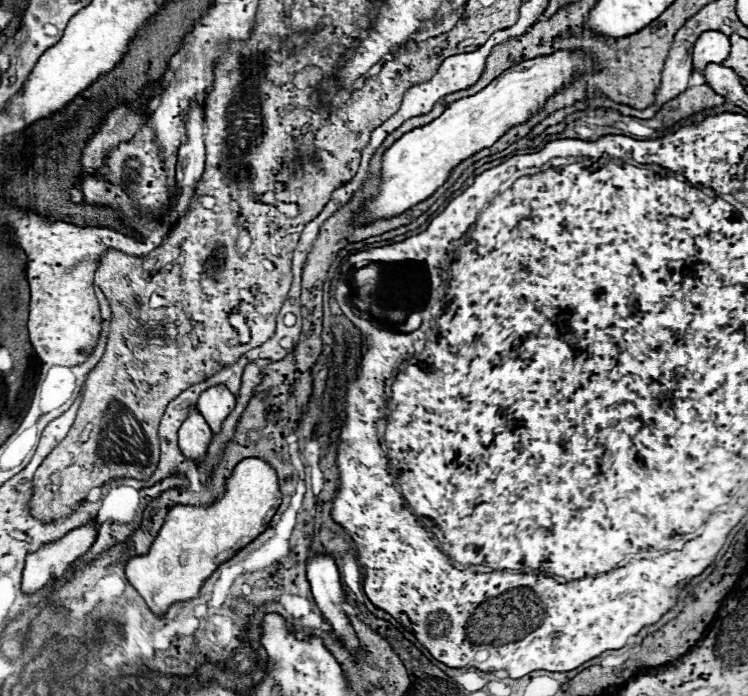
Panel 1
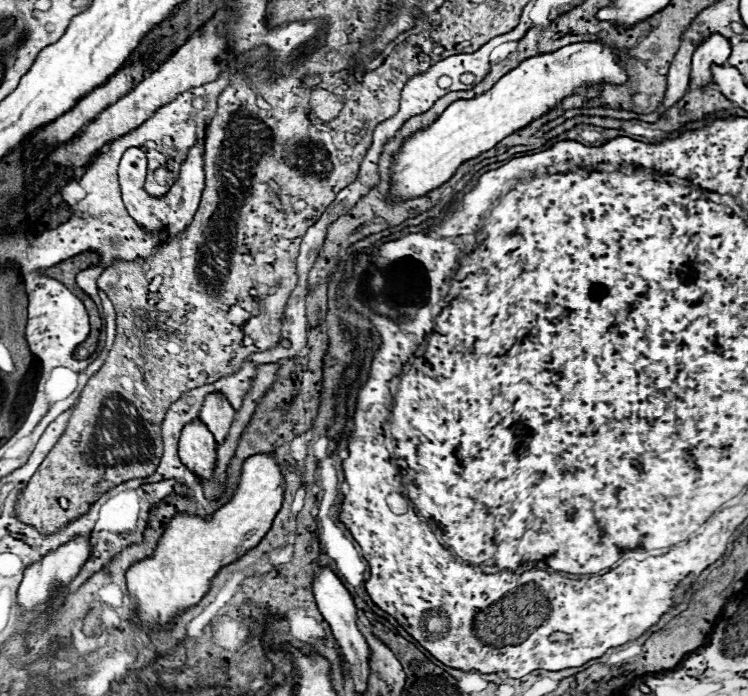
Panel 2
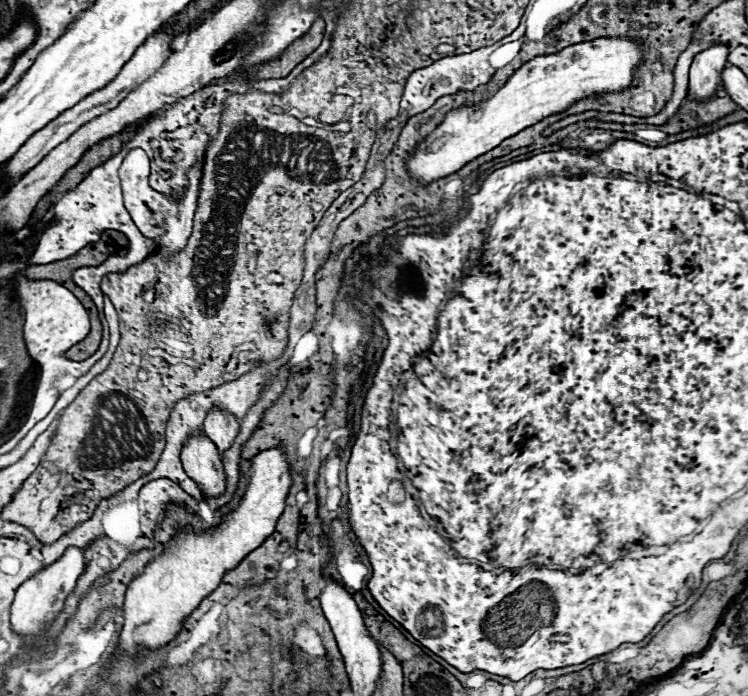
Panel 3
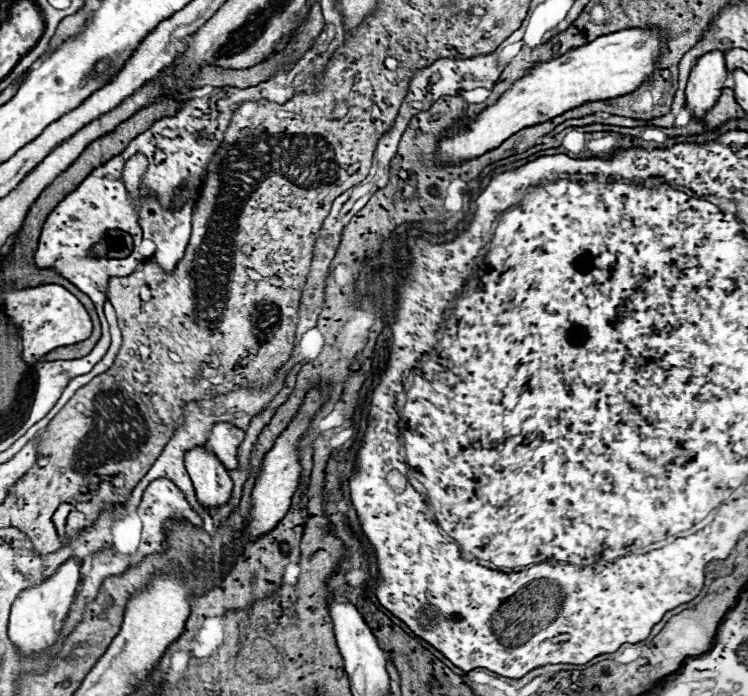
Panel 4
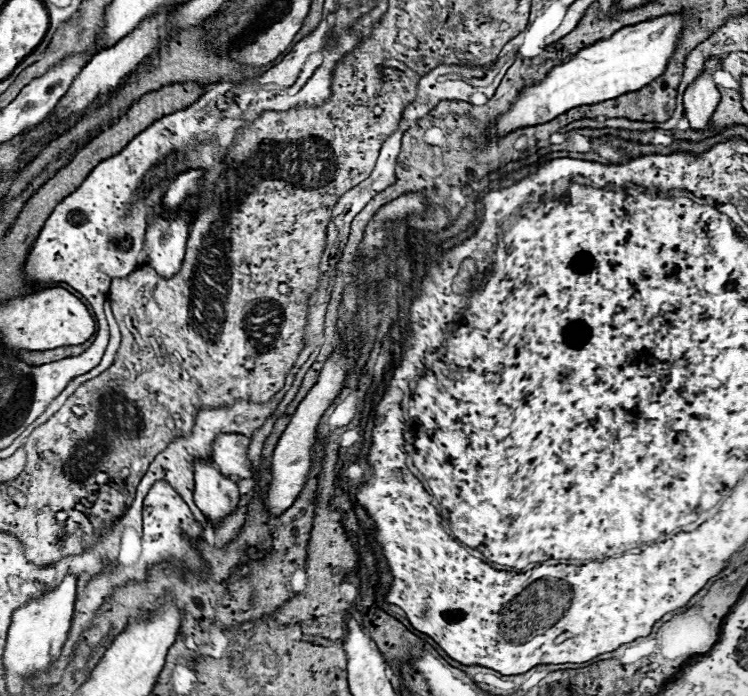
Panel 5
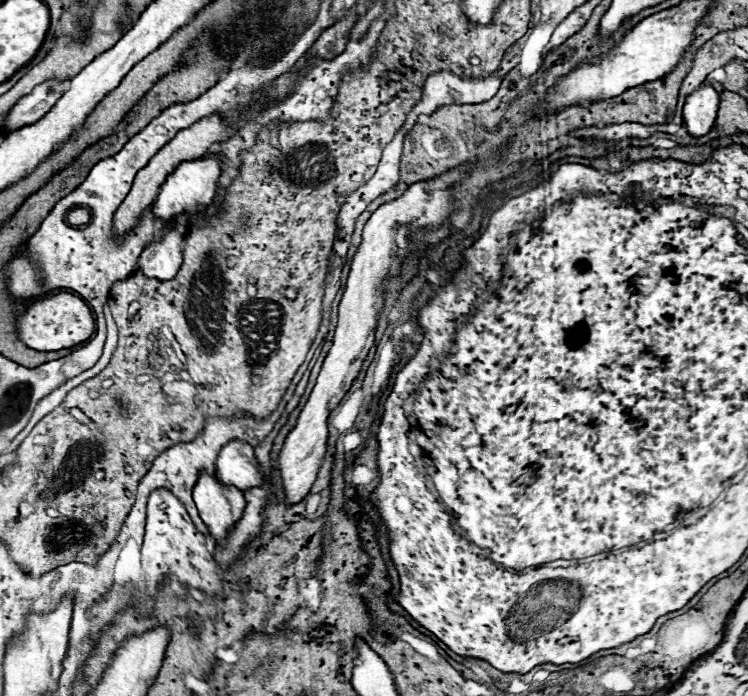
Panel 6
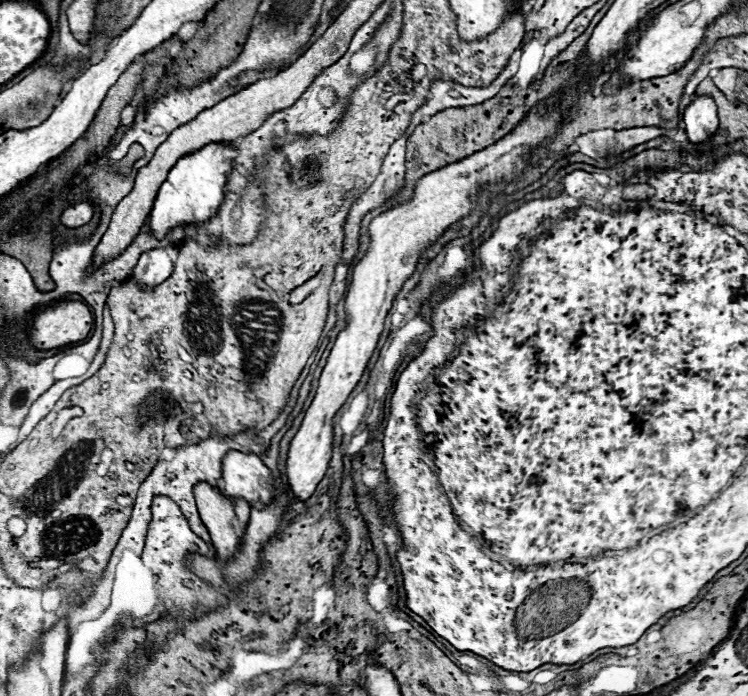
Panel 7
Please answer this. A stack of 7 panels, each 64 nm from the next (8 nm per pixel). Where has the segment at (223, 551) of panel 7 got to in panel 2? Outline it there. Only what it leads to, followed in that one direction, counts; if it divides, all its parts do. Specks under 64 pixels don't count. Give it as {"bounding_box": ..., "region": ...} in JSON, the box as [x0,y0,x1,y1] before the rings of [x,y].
{"bounding_box":[178,420,216,478],"region":[[[194,420],[182,428],[178,442],[180,460],[200,478],[212,478],[216,462],[216,440],[202,420]]]}

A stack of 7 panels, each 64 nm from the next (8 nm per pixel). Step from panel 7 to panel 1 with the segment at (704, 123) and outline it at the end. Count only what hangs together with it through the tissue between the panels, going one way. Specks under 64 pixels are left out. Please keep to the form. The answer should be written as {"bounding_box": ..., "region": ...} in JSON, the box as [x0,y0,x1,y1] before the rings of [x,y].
{"bounding_box":[694,30,730,72],"region":[[[706,30],[698,36],[694,44],[694,70],[702,72],[702,68],[710,62],[724,62],[730,54],[730,40],[720,30]]]}

